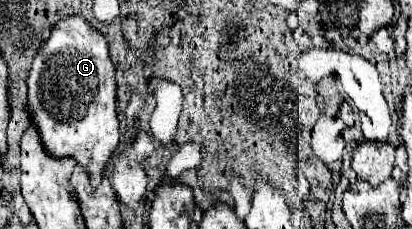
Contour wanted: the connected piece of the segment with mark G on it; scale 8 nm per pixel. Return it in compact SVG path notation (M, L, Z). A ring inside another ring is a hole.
M66 16L52 26L52 34L44 48L34 56L28 76L28 106L32 120L38 124L44 148L52 156L74 156L76 162L90 174L92 186L98 186L102 172L120 142L116 116L116 80L114 64L108 56L106 38L92 28L84 16Z

